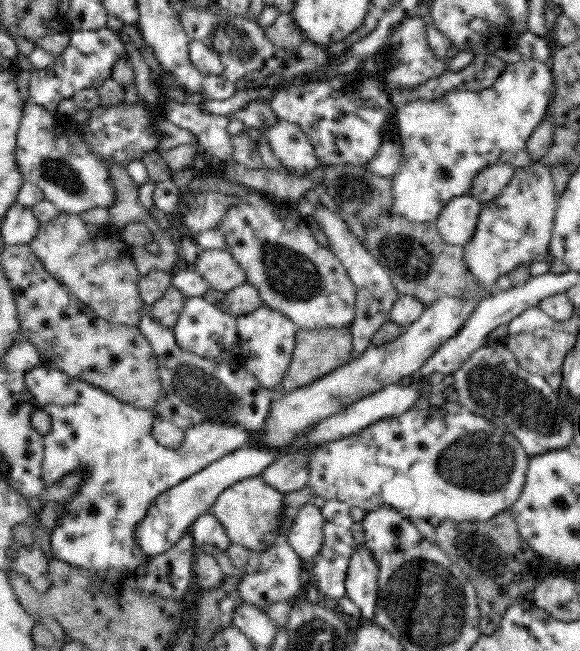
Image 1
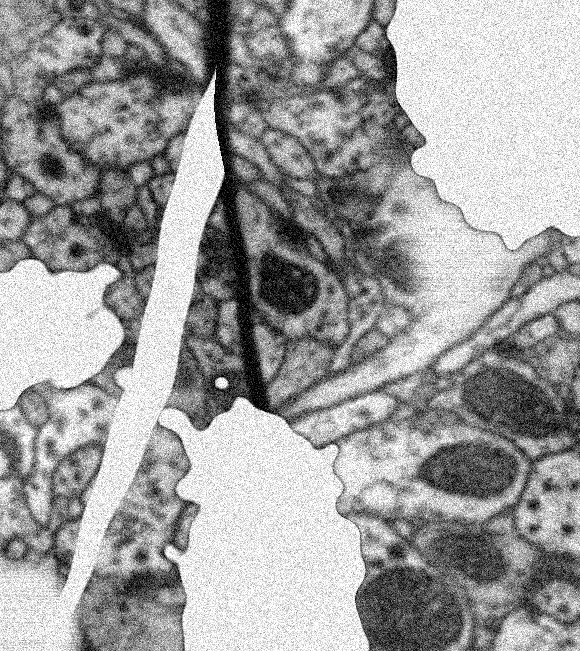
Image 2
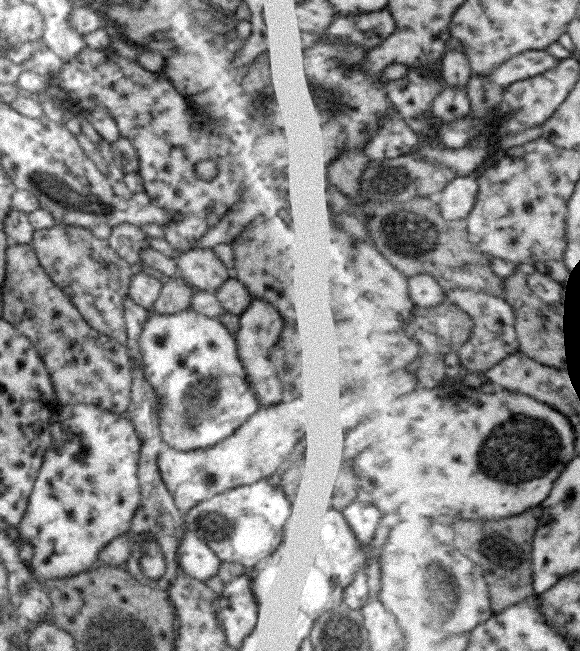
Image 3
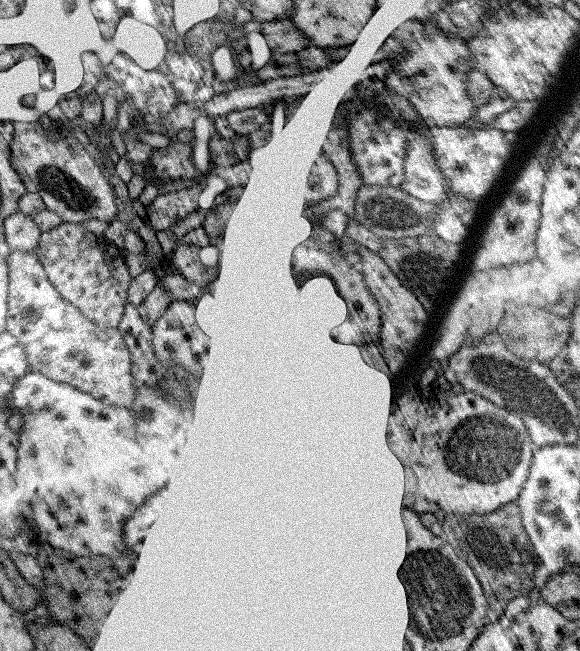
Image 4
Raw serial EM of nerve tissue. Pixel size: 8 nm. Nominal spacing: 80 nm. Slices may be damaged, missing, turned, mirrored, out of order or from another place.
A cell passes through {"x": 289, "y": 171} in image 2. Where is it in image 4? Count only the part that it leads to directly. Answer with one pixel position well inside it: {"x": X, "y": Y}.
{"x": 317, "y": 179}

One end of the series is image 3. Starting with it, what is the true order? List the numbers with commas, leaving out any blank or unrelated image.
3, 4, 1, 2

